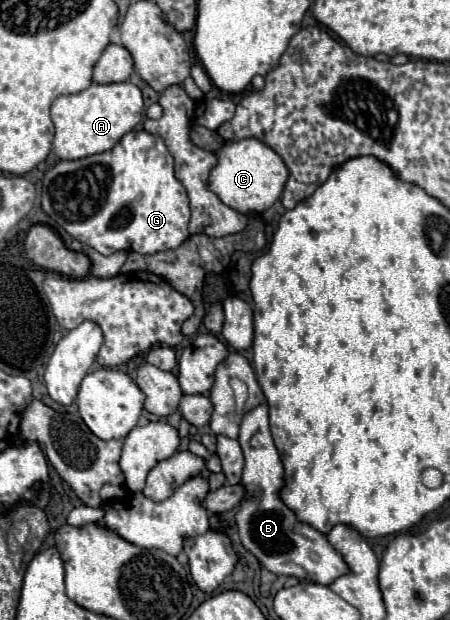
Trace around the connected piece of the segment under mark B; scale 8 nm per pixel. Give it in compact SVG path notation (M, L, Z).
M260 404L244 414L240 424L238 442L244 450L246 466L242 474L242 484L246 484L248 498L244 500L236 512L238 534L242 546L252 552L260 564L282 576L294 576L298 580L308 580L314 584L330 586L336 578L348 574L348 564L344 558L332 548L328 538L308 524L298 522L294 512L290 512L282 500L278 500L278 488L282 488L282 462L278 450L274 448L270 424L268 424L268 406Z

